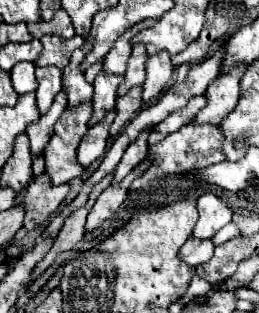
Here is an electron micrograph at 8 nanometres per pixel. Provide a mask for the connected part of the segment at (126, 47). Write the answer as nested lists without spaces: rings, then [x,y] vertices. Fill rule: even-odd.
[[[148,19],[148,21],[142,21],[140,25],[134,25],[132,29],[128,29],[118,41],[116,41],[116,45],[110,49],[110,53],[106,55],[106,63],[104,63],[104,71],[108,71],[108,73],[116,73],[116,75],[124,75],[124,71],[126,71],[126,65],[128,65],[128,57],[132,55],[132,37],[138,33],[138,31],[142,31],[142,29],[146,29],[146,27],[152,27],[152,25],[156,25],[156,21],[154,19]]]

